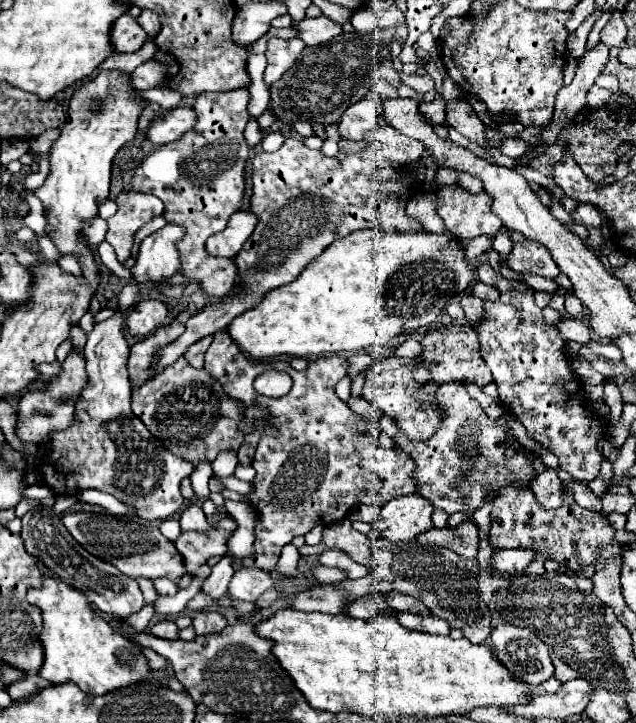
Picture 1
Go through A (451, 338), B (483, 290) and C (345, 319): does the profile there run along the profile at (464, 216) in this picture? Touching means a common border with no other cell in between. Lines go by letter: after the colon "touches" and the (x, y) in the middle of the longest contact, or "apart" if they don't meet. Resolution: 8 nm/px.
A: apart
B: apart
C: touches (455, 236)

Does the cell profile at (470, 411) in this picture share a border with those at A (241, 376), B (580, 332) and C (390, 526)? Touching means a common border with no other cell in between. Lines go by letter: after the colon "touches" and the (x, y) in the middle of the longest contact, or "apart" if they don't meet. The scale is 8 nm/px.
A: touches (414, 475)
B: apart
C: touches (426, 500)

